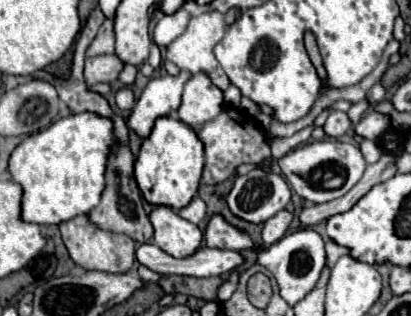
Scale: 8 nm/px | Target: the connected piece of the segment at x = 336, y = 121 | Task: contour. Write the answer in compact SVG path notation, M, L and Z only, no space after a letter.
M332 111L324 123L324 131L328 137L340 137L340 135L348 133L350 127L352 127L352 123L344 111Z

